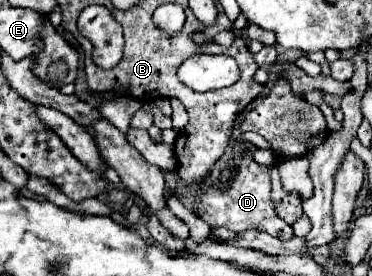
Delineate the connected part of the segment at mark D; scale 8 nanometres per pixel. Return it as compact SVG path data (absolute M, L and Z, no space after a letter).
M243 157L239 167L235 169L235 175L229 179L229 187L221 187L219 183L203 185L199 187L195 195L195 207L197 217L201 217L211 229L229 229L233 233L243 233L247 229L265 231L281 241L287 241L293 237L291 225L287 225L275 211L275 203L271 199L271 177L267 165L259 165L253 161L253 157Z

